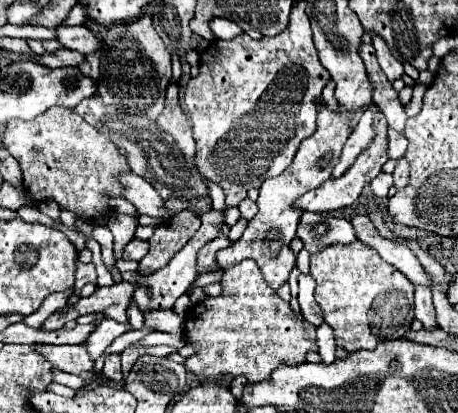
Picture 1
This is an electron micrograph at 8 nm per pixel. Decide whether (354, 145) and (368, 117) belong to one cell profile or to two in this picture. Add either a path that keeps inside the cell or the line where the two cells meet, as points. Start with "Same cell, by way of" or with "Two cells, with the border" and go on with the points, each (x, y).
Same cell, by way of (363, 131)

